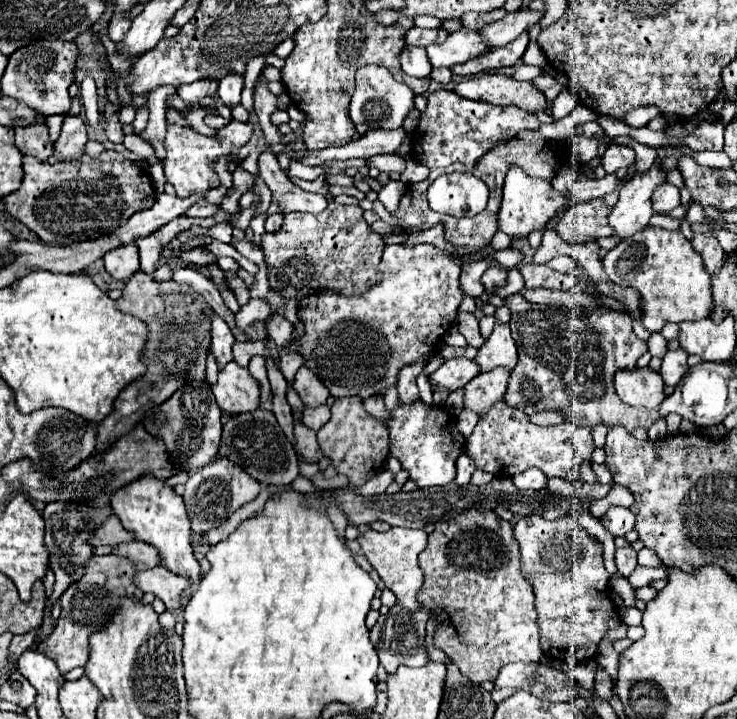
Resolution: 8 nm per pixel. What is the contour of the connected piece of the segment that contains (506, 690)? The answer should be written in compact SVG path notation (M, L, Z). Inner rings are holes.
M510 663L504 665L494 681L494 703L504 701L516 691L528 691L544 701L572 701L578 691L570 683L570 675L546 663Z

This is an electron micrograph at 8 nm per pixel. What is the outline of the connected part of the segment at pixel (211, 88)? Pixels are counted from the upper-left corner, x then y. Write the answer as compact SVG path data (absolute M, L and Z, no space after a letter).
M198 81L198 83L190 83L190 85L182 85L178 87L178 97L188 103L190 111L200 109L200 101L204 97L212 97L218 91L218 81Z

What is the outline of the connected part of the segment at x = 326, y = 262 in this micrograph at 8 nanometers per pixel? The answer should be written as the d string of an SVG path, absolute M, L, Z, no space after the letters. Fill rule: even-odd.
M330 201L318 215L298 211L288 213L278 233L262 235L270 289L298 305L322 289L356 297L382 281L378 261L382 259L386 245L382 237L370 231L362 213L360 205L340 205L336 201Z

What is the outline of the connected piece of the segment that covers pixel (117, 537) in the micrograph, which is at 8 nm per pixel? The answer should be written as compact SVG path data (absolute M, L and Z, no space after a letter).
M110 515L96 531L94 531L94 537L90 537L90 543L94 545L118 545L118 543L124 543L124 541L130 541L134 539L132 533L128 533L122 523L118 521L116 515Z

